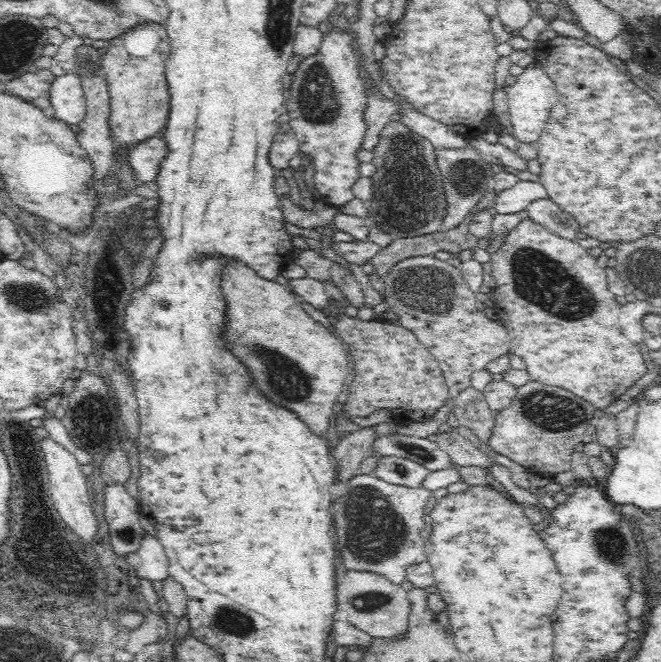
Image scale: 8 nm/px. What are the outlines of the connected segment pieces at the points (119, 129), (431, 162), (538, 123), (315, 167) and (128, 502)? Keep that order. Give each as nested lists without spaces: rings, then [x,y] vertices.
[[[144,23],[128,29],[109,40],[106,54],[100,58],[100,73],[108,91],[109,142],[112,142],[112,160],[122,164],[120,158],[131,146],[147,138],[162,134],[167,122],[170,95],[164,74],[168,60],[168,35],[164,25]]]
[[[400,121],[389,122],[380,132],[373,156],[372,163],[376,167],[371,177],[374,194],[365,202],[369,220],[397,238],[430,234],[443,228],[447,200],[437,168],[435,147],[430,140]]]
[[[532,64],[526,67],[522,74],[516,77],[516,83],[505,88],[508,116],[510,116],[510,126],[512,126],[512,136],[518,142],[534,142],[540,136],[542,124],[548,116],[548,108],[556,102],[556,89],[552,79],[548,78],[544,69]]]
[[[331,30],[324,34],[318,52],[302,59],[298,69],[292,73],[292,84],[286,93],[286,98],[288,94],[290,98],[284,104],[290,118],[290,127],[300,143],[299,154],[310,158],[311,163],[305,169],[309,174],[310,184],[320,192],[322,199],[335,206],[345,205],[355,199],[353,184],[360,178],[358,167],[361,164],[356,152],[362,146],[367,129],[364,121],[366,90],[358,69],[360,57],[354,49],[355,40],[346,31]]]
[[[114,483],[105,487],[104,517],[110,530],[134,530],[138,536],[144,536],[145,530],[138,521],[143,512],[143,505],[126,491],[123,484]]]

